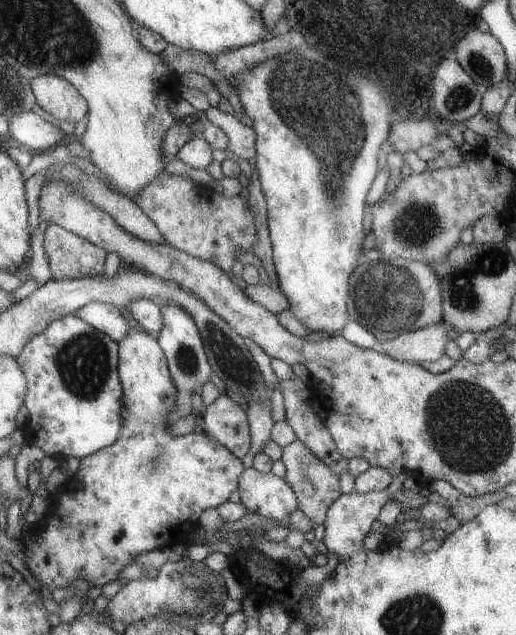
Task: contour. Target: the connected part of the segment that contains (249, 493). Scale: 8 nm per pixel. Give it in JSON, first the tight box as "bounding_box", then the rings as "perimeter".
{"bounding_box":[239,468,296,518],"perimeter":[[[247,468],[239,478],[239,499],[246,511],[276,518],[296,508],[295,494],[283,477]]]}

